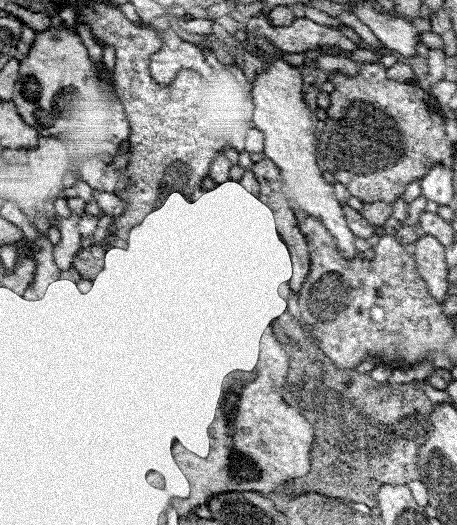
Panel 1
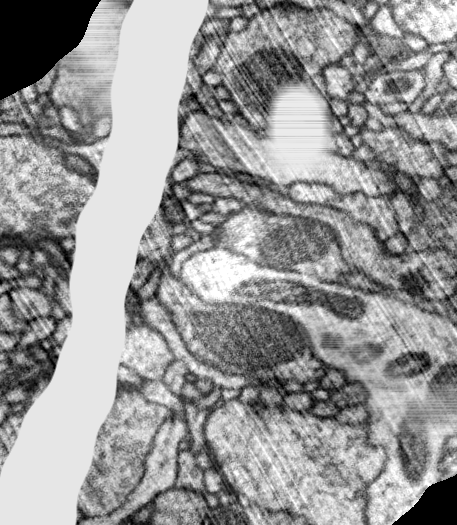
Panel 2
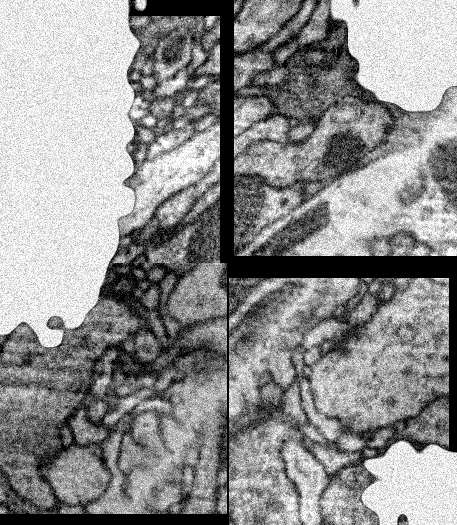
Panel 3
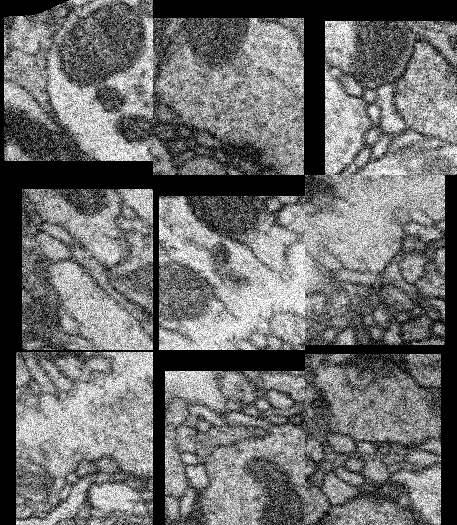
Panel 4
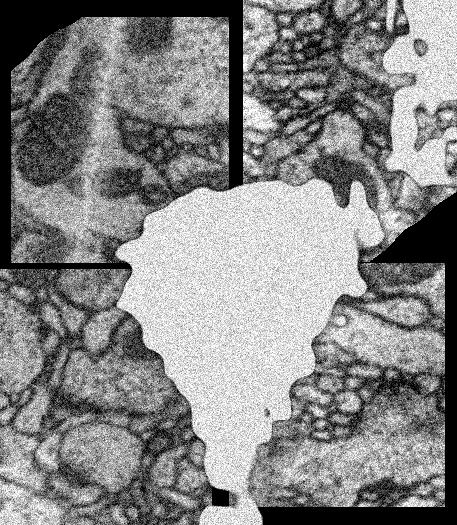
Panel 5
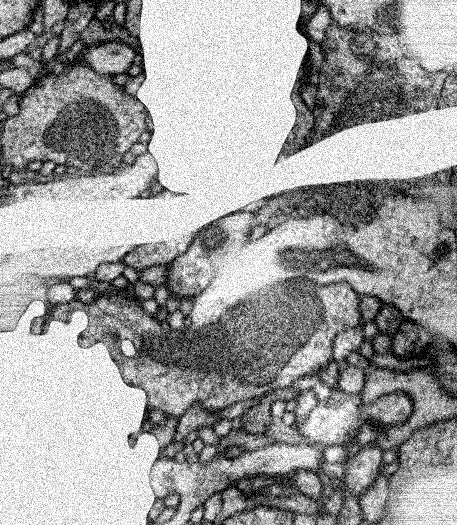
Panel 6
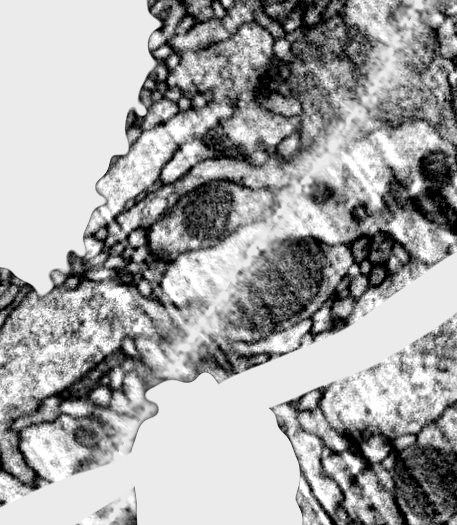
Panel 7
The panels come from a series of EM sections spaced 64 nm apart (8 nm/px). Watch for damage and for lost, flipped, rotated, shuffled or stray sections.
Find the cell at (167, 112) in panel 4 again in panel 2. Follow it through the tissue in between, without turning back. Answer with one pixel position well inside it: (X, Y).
(358, 414)

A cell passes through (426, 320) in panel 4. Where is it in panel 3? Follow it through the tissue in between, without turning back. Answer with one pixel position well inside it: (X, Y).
(99, 410)

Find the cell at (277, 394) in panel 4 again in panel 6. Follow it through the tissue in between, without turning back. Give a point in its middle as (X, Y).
(110, 272)

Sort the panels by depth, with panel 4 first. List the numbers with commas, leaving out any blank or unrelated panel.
4, 5, 3, 2, 7, 1, 6

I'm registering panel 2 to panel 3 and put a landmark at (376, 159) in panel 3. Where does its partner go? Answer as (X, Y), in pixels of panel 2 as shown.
(437, 314)

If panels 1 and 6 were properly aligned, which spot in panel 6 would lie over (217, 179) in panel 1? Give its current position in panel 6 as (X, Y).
(153, 306)

